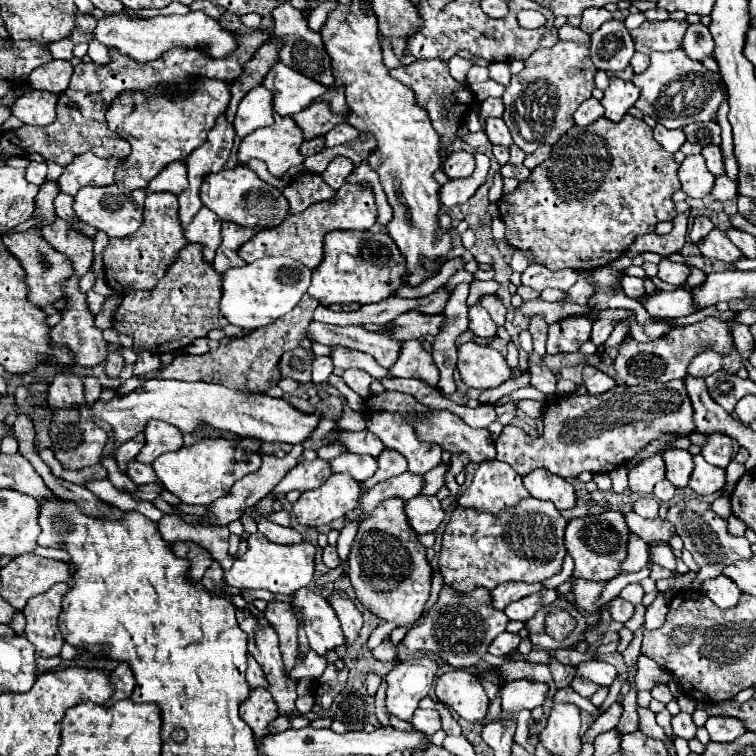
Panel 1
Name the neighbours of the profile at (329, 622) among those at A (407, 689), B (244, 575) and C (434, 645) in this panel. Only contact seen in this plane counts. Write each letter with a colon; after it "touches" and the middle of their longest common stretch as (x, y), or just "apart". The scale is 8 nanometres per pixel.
A: apart
B: touches (299, 589)
C: apart

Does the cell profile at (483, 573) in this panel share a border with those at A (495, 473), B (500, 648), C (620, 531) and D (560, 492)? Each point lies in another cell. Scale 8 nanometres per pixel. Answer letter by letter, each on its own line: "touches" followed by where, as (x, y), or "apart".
A: touches (489, 511)
B: apart
C: touches (563, 537)
D: touches (545, 500)

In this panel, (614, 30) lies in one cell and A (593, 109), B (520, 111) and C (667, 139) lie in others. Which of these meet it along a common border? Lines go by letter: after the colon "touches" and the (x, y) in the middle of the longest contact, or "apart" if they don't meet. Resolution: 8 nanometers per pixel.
A: apart
B: touches (591, 57)
C: apart

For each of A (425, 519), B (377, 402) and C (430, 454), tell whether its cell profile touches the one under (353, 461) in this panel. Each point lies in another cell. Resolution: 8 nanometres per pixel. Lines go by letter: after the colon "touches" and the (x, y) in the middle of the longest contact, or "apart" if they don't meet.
A: apart
B: apart
C: apart

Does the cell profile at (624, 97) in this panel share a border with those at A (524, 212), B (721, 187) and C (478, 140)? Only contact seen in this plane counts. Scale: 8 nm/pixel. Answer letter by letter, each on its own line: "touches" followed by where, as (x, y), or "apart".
A: touches (615, 121)
B: apart
C: apart

